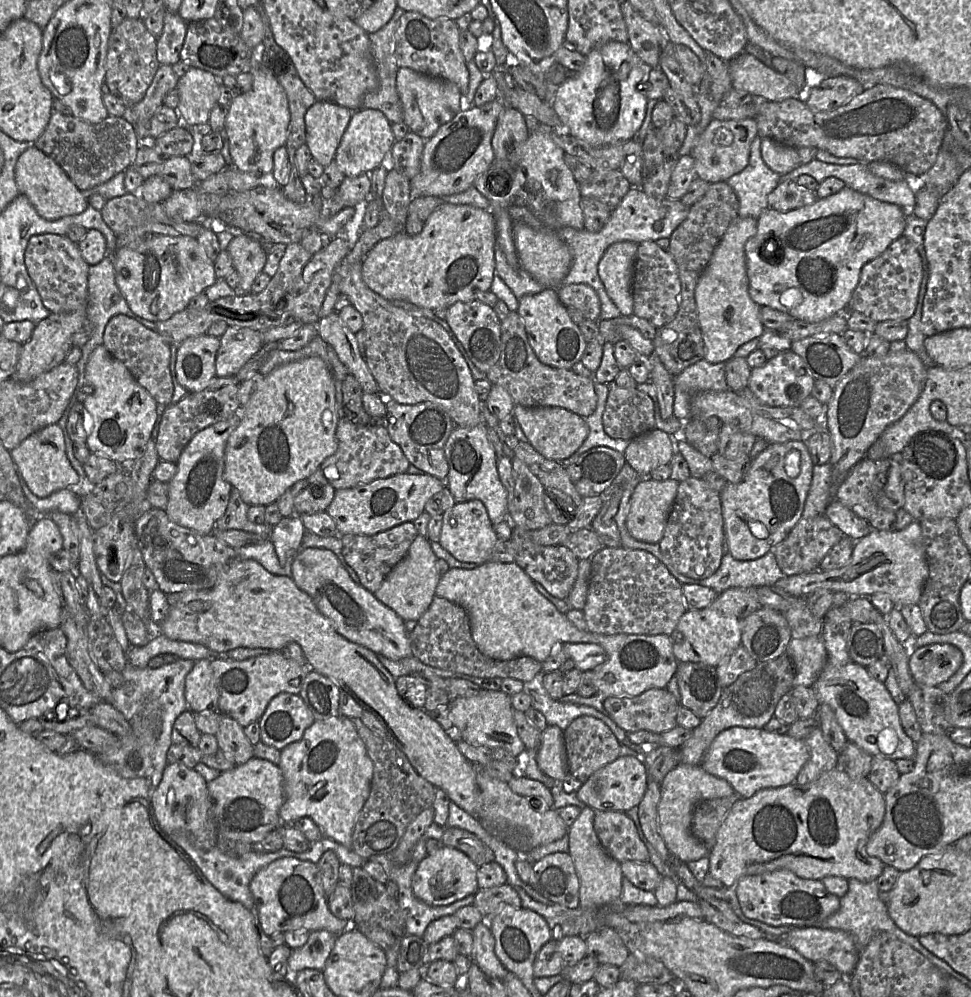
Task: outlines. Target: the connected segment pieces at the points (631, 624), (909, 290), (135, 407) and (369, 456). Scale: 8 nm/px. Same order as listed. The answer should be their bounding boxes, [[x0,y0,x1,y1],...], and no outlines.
[[584,547,686,635],[848,236,924,322],[83,344,157,464],[320,418,410,490]]

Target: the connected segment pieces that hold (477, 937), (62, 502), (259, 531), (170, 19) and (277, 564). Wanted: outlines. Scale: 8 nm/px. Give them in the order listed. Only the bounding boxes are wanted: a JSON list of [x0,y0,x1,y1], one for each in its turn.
[[471,921,508,980],[20,476,81,516],[215,487,273,538],[157,11,188,65],[235,540,295,577]]

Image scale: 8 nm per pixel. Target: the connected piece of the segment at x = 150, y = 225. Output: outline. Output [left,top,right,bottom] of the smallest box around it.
[100,192,204,238]

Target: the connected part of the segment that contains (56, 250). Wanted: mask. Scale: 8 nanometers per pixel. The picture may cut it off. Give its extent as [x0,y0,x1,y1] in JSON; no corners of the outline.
[25,233,90,313]

